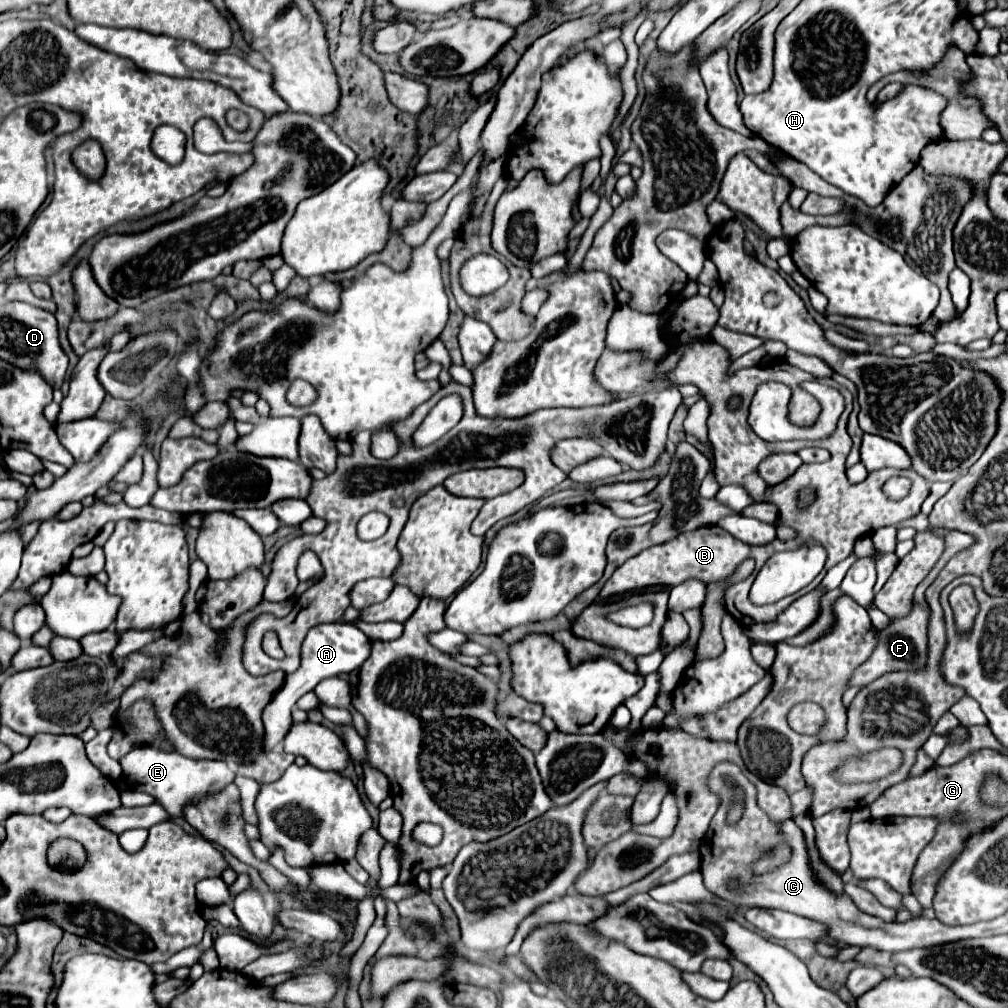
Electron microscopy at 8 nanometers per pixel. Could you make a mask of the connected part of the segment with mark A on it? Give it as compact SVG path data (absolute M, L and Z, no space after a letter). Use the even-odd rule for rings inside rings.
M347 622L313 626L313 630L309 630L301 648L301 666L293 674L285 676L283 686L277 690L273 700L263 710L263 728L265 728L263 750L265 752L273 750L285 738L285 730L289 730L289 722L293 722L291 710L305 692L313 690L325 678L333 678L337 674L349 674L357 670L369 658L369 654L371 654L371 640L355 626Z

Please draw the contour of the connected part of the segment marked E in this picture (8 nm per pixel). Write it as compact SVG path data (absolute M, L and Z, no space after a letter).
M151 746L131 750L123 758L119 758L119 764L121 764L121 770L123 770L121 778L127 784L127 788L153 794L153 798L157 798L161 802L161 806L165 806L165 810L175 818L183 818L185 806L195 804L203 796L219 794L235 778L233 770L223 760L203 760L203 762L199 762L199 760L181 756L177 752L153 750Z

